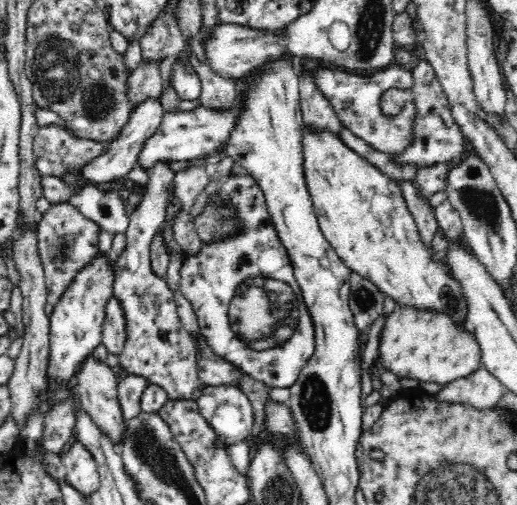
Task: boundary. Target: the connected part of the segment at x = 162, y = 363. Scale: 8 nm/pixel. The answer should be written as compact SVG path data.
M158 163L148 171L148 182L144 185L145 190L140 195L139 202L134 206L134 211L129 214L129 224L126 232L125 250L116 260L115 280L113 285L114 298L122 308L125 317L125 344L119 354L119 364L125 368L128 374L140 376L147 380L147 384L155 384L167 393L170 400L198 400L206 386L201 383L200 371L197 362L197 344L193 335L189 334L180 323L175 294L169 287L166 278L157 275L153 271L150 259L150 248L153 236L157 229L162 227L165 220L165 210L171 200L172 184L175 172L171 170L169 163Z

